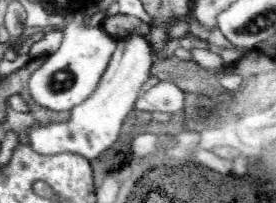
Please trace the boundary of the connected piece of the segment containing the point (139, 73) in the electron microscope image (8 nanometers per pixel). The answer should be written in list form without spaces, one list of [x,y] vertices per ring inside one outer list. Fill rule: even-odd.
[[[131,33],[129,37],[119,39],[117,49],[99,81],[95,93],[71,111],[69,121],[31,127],[29,129],[29,145],[37,153],[43,153],[43,155],[69,151],[69,153],[79,153],[85,159],[99,157],[105,149],[109,149],[117,141],[121,125],[123,125],[127,113],[133,109],[137,95],[149,77],[151,65],[153,65],[153,53],[151,53],[151,45],[145,37]]]

